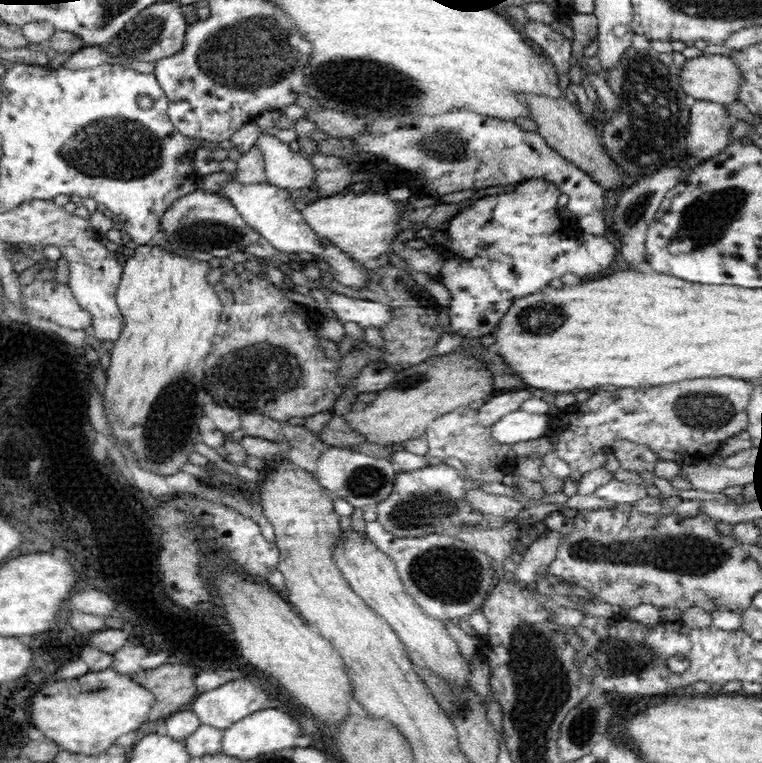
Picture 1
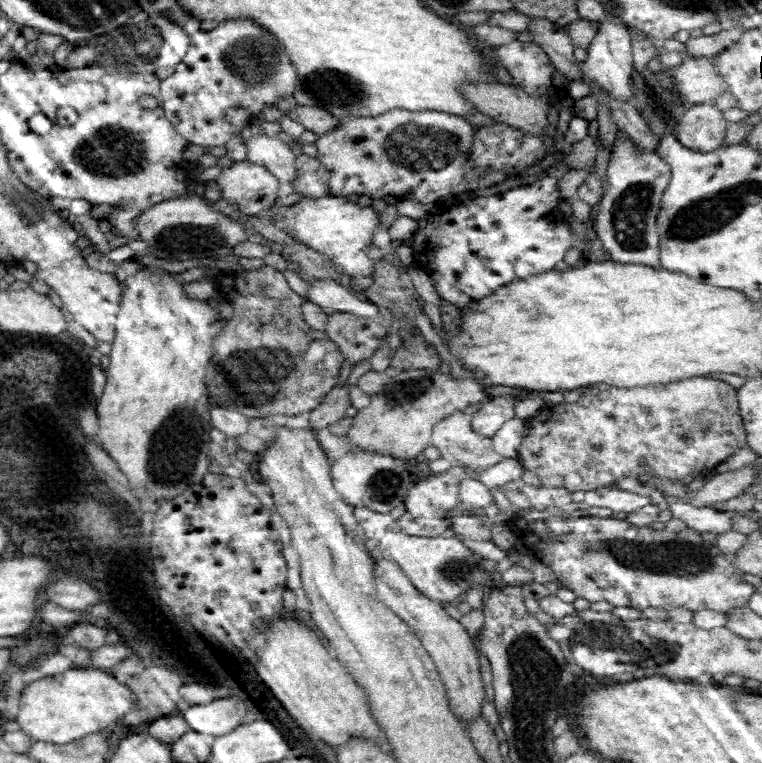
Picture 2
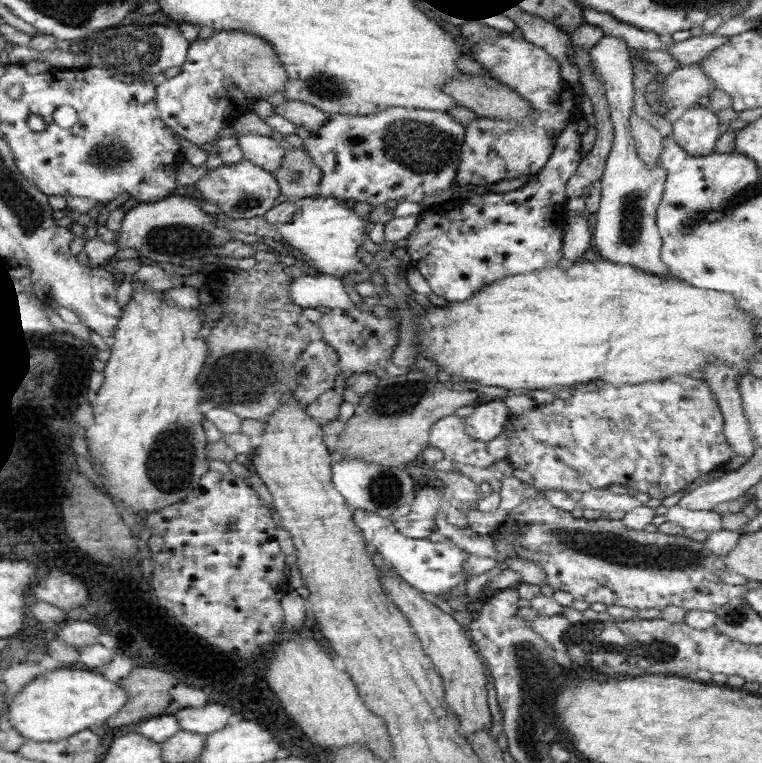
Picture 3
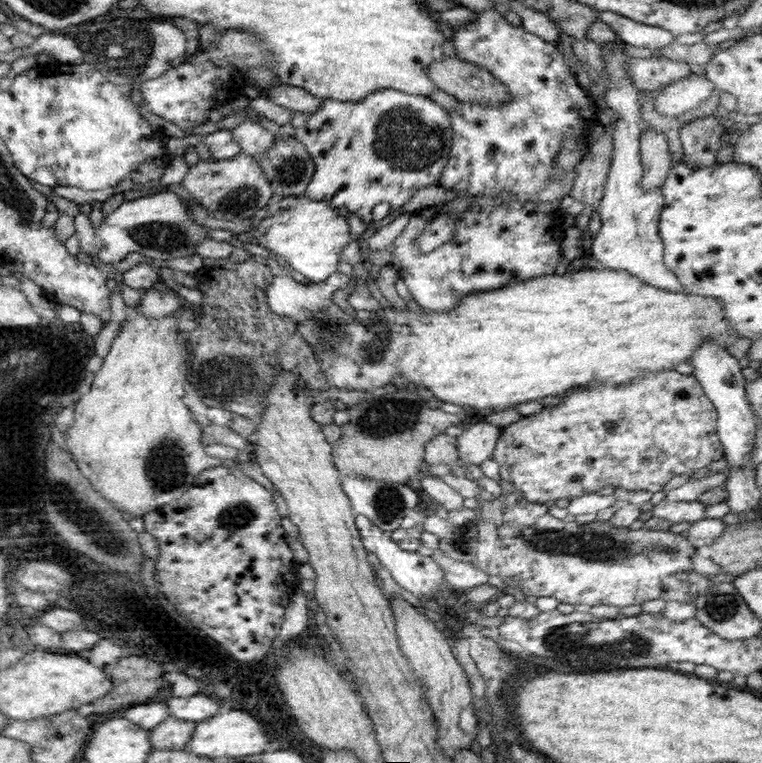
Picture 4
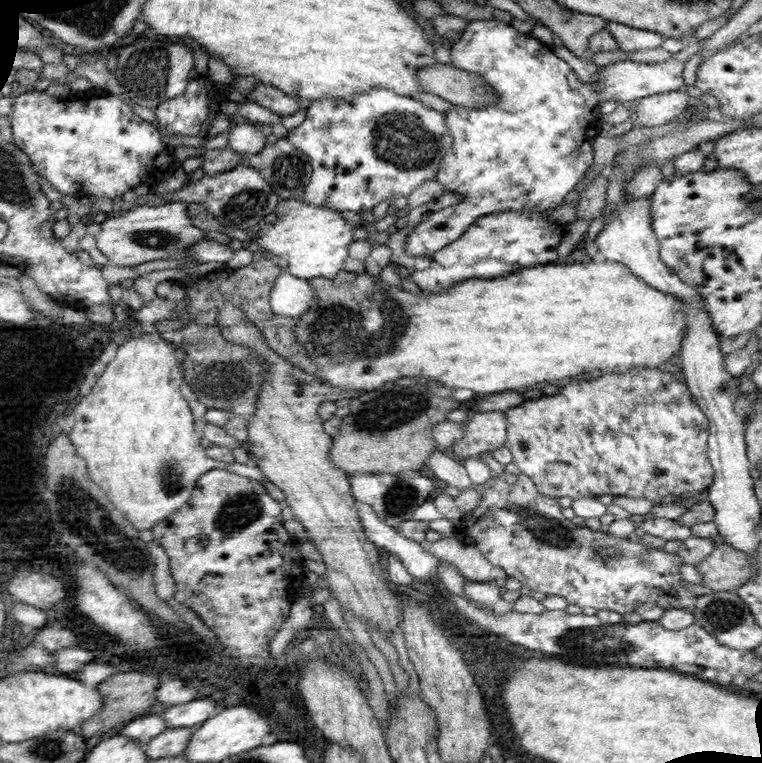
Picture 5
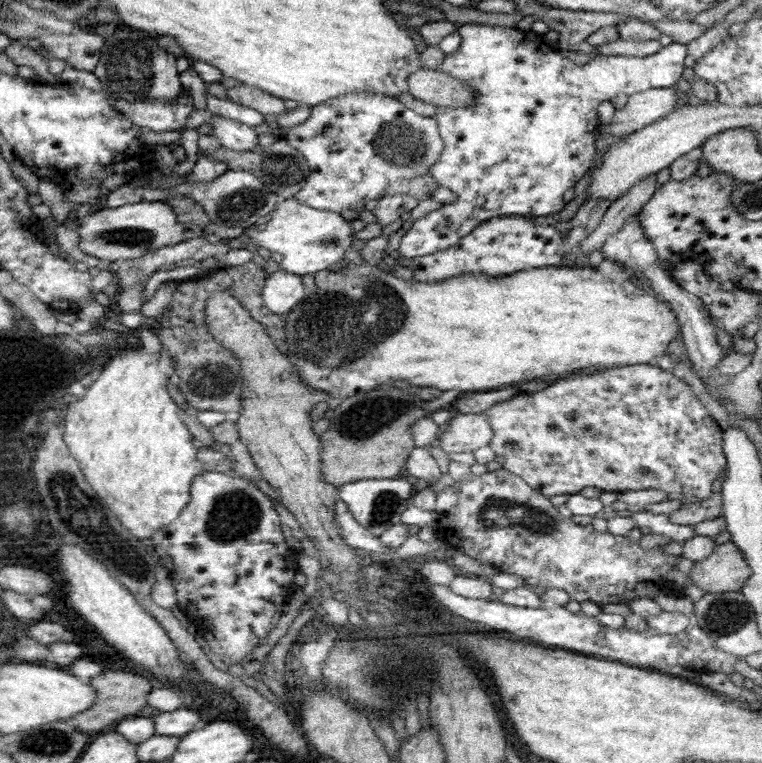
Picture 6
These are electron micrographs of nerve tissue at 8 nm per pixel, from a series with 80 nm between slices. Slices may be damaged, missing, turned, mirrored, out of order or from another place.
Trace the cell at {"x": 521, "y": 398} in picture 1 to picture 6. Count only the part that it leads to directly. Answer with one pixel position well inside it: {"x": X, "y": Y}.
{"x": 465, "y": 433}

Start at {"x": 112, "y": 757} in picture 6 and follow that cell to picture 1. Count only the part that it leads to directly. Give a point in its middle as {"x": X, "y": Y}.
{"x": 157, "y": 762}

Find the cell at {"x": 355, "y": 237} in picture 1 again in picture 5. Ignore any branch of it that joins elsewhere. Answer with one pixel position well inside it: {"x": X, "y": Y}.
{"x": 314, "y": 242}

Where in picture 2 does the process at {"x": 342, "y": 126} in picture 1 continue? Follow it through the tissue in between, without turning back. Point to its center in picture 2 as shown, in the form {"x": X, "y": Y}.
{"x": 317, "y": 121}

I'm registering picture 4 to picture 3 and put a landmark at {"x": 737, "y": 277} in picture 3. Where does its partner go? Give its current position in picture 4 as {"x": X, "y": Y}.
{"x": 740, "y": 280}

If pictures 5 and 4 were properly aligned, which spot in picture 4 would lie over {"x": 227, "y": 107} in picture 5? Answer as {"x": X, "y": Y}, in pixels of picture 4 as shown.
{"x": 224, "y": 97}

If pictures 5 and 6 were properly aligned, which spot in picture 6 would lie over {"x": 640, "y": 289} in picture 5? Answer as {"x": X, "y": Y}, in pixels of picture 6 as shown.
{"x": 642, "y": 291}

